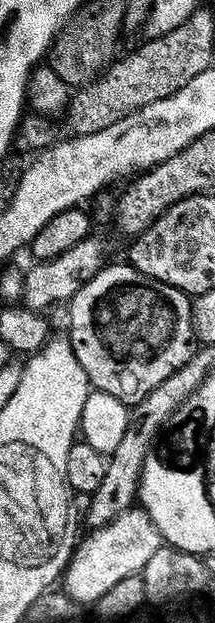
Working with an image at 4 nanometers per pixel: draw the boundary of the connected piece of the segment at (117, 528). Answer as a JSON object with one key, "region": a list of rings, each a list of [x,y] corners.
{"region":[[[141,506],[112,517],[106,524],[89,529],[90,533],[79,542],[66,564],[65,591],[76,598],[97,597],[106,585],[127,575],[131,570],[141,569],[147,558],[160,546],[160,533],[151,516]]]}

